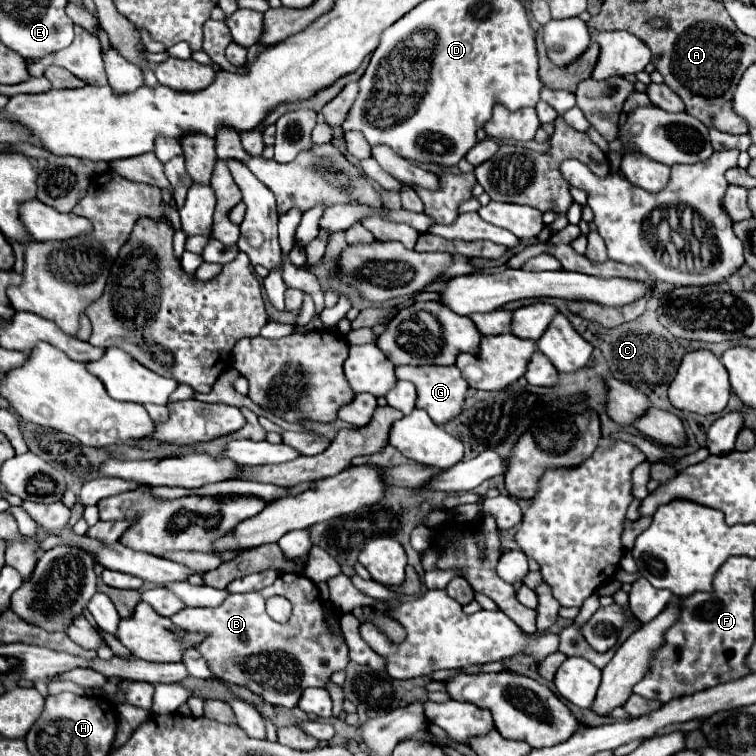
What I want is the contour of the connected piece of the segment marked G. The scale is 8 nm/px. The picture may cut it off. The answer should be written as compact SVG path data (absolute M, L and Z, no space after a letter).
M404 365L404 367L396 367L396 377L406 379L406 381L416 385L416 393L418 393L416 407L426 409L430 419L436 425L444 425L462 413L462 405L464 405L464 399L466 399L470 385L462 379L456 365L452 365L452 367L440 367L440 365L410 367L410 365Z

